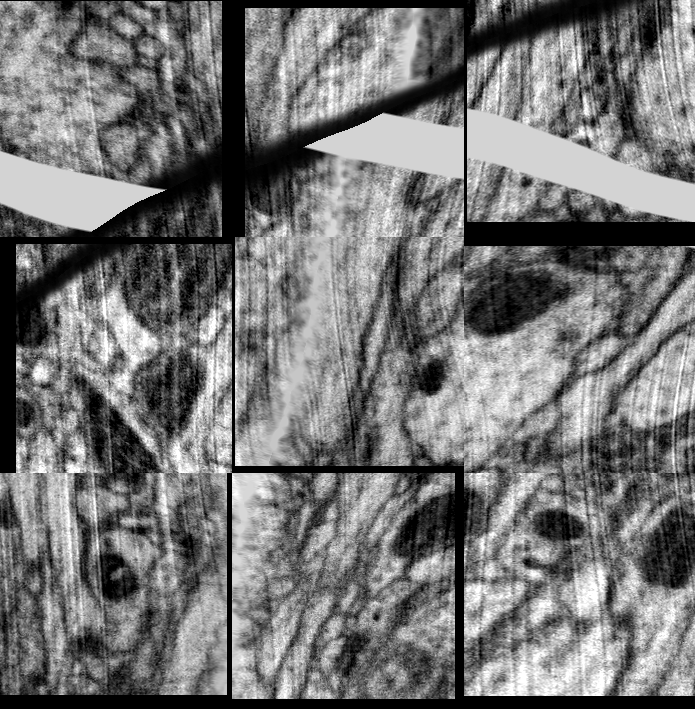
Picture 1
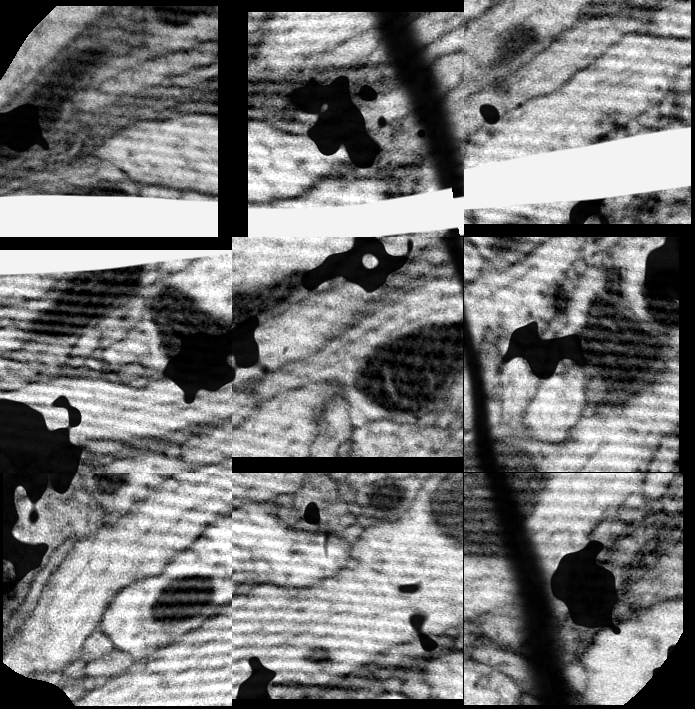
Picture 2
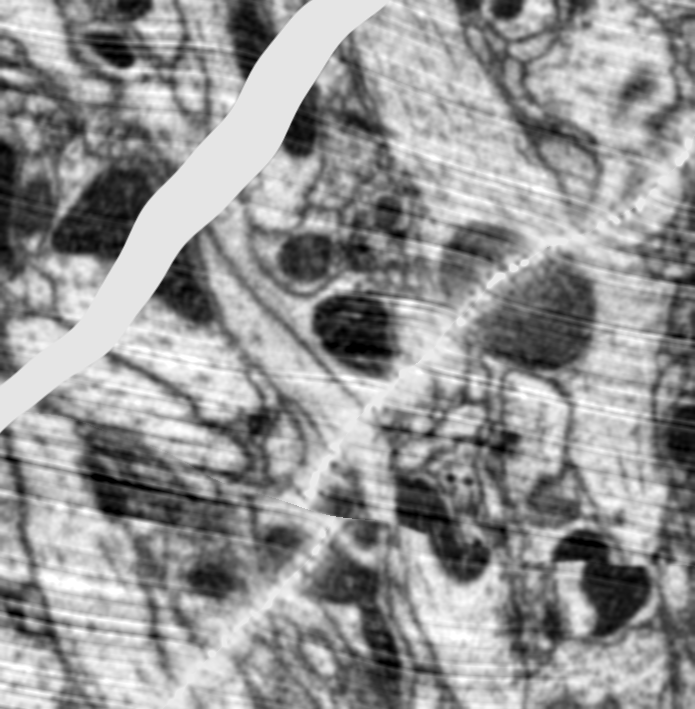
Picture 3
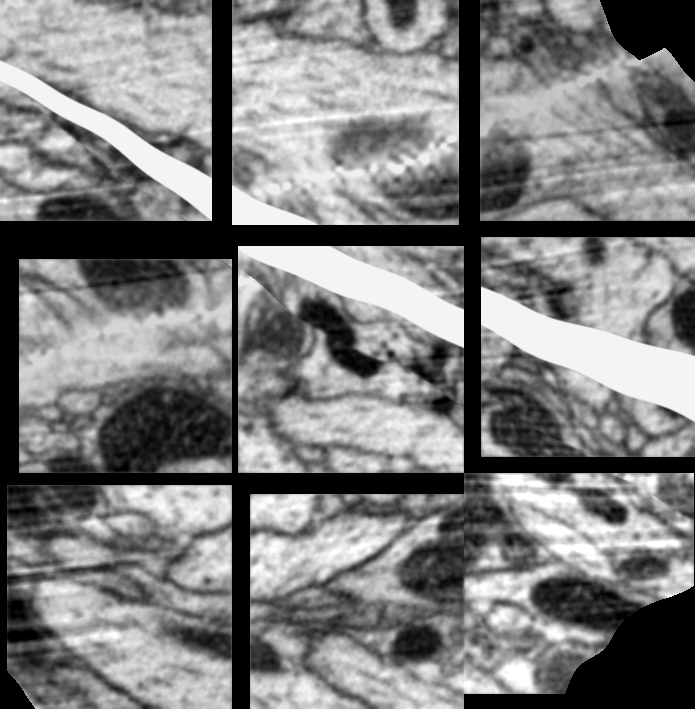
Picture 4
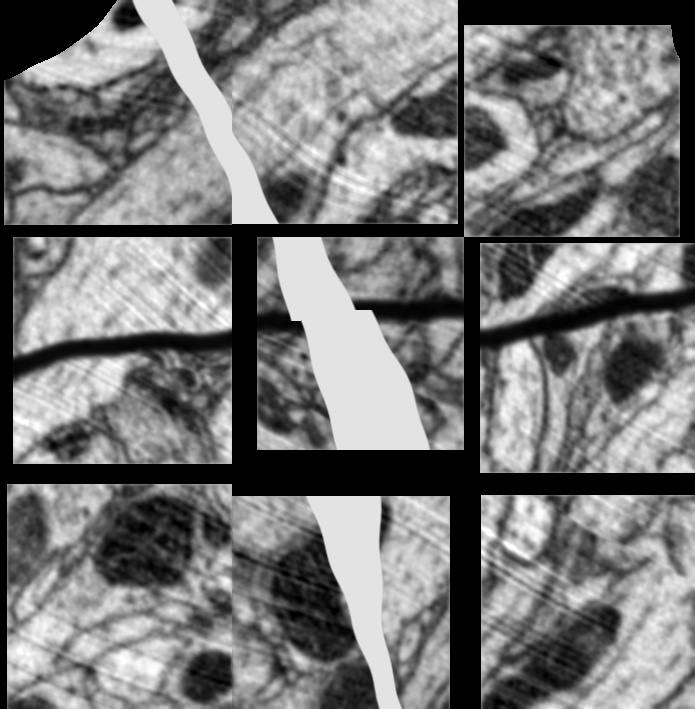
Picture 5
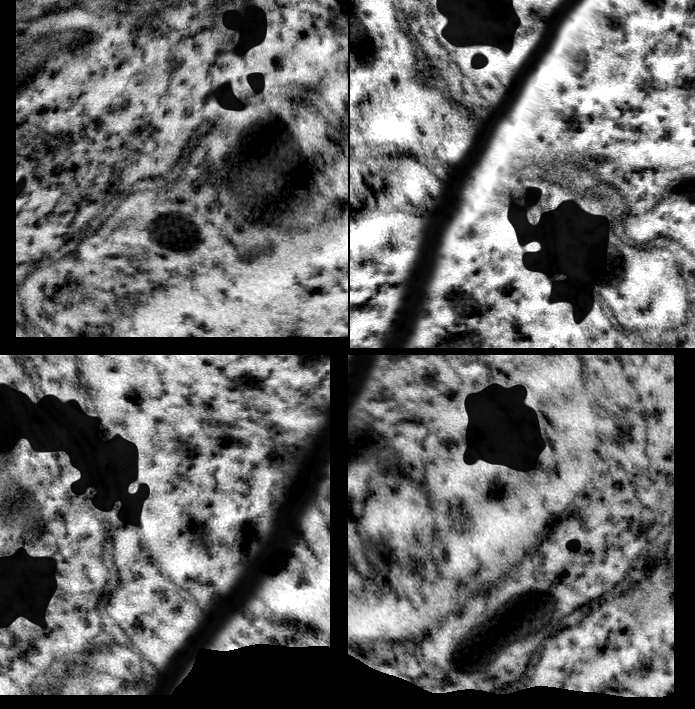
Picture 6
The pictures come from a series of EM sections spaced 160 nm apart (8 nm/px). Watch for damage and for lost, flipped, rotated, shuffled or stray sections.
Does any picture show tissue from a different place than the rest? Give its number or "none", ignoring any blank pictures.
6

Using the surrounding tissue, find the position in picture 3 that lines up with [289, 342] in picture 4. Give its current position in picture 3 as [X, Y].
[302, 287]

